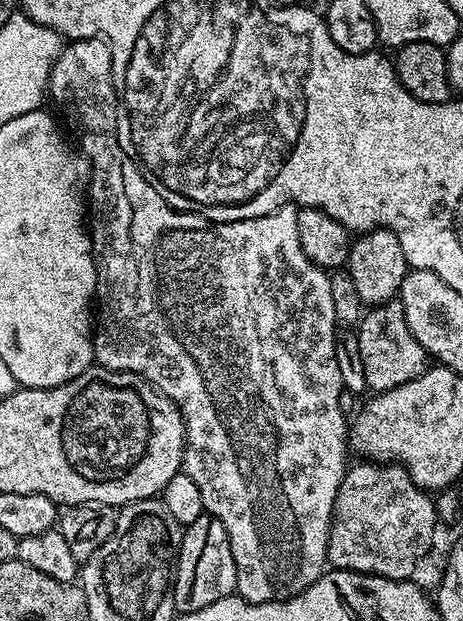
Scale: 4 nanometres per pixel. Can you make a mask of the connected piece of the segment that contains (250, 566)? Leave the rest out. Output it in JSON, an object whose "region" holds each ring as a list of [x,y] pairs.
{"region":[[[99,37],[76,39],[61,48],[58,59],[50,71],[47,96],[50,98],[50,101],[53,101],[53,103],[60,108],[61,114],[59,113],[59,116],[62,118],[62,121],[62,116],[64,116],[65,121],[63,121],[63,124],[65,126],[68,124],[69,127],[80,136],[78,149],[79,152],[87,157],[88,168],[90,170],[90,180],[86,190],[86,197],[90,202],[91,209],[90,236],[92,239],[92,256],[96,259],[96,297],[98,298],[98,316],[94,321],[95,329],[92,338],[92,355],[95,364],[101,369],[113,369],[119,373],[138,374],[139,377],[151,383],[157,391],[167,395],[180,409],[180,414],[184,417],[184,459],[182,462],[182,472],[190,475],[190,479],[194,479],[194,483],[198,487],[198,492],[202,494],[205,514],[209,517],[222,519],[222,527],[226,527],[228,538],[230,539],[230,551],[234,555],[234,563],[236,564],[236,593],[238,596],[240,596],[242,600],[249,601],[255,605],[258,603],[270,603],[271,601],[285,601],[291,597],[296,597],[302,591],[306,591],[306,587],[314,584],[326,571],[326,566],[328,565],[328,536],[330,535],[330,527],[332,526],[332,512],[334,511],[334,503],[338,495],[338,487],[342,483],[345,468],[350,461],[350,446],[348,444],[350,425],[346,417],[344,421],[344,409],[340,406],[340,396],[345,396],[346,390],[342,383],[342,371],[338,371],[338,359],[336,358],[338,322],[334,315],[334,299],[330,296],[330,283],[332,282],[332,278],[325,270],[318,268],[306,255],[306,251],[302,249],[302,242],[298,237],[297,206],[289,203],[278,207],[272,213],[267,213],[254,219],[242,219],[241,221],[211,221],[197,213],[183,213],[180,209],[170,208],[166,203],[166,199],[162,199],[162,195],[158,195],[158,191],[154,191],[154,187],[150,187],[150,183],[144,178],[136,162],[130,159],[130,155],[126,155],[122,151],[122,147],[118,143],[118,119],[120,118],[122,106],[119,97],[116,95],[114,83],[112,82],[112,49],[107,41]]]}

